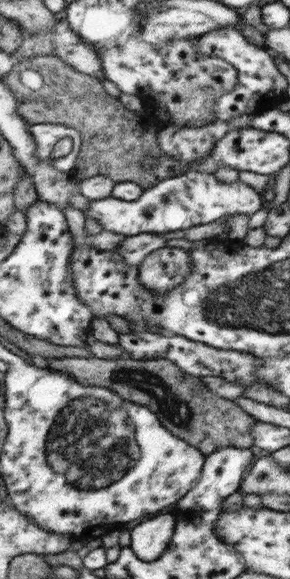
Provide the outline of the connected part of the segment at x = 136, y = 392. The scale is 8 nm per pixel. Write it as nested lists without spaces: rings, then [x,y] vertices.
[[[51,358],[48,368],[74,377],[82,385],[100,385],[112,389],[122,399],[146,405],[159,415],[161,423],[174,436],[198,447],[207,457],[226,447],[251,448],[254,438],[251,432],[256,418],[251,417],[236,401],[212,393],[200,377],[186,374],[168,359],[106,360],[90,358]]]

